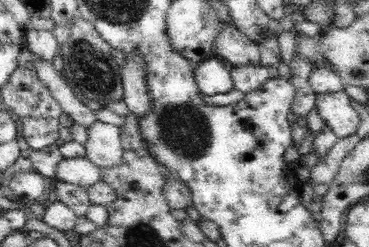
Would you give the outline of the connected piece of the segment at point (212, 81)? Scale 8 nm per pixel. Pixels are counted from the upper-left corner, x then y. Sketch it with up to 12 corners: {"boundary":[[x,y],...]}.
{"boundary":[[217,55],[197,64],[201,94],[227,94],[234,85],[229,66]]}

